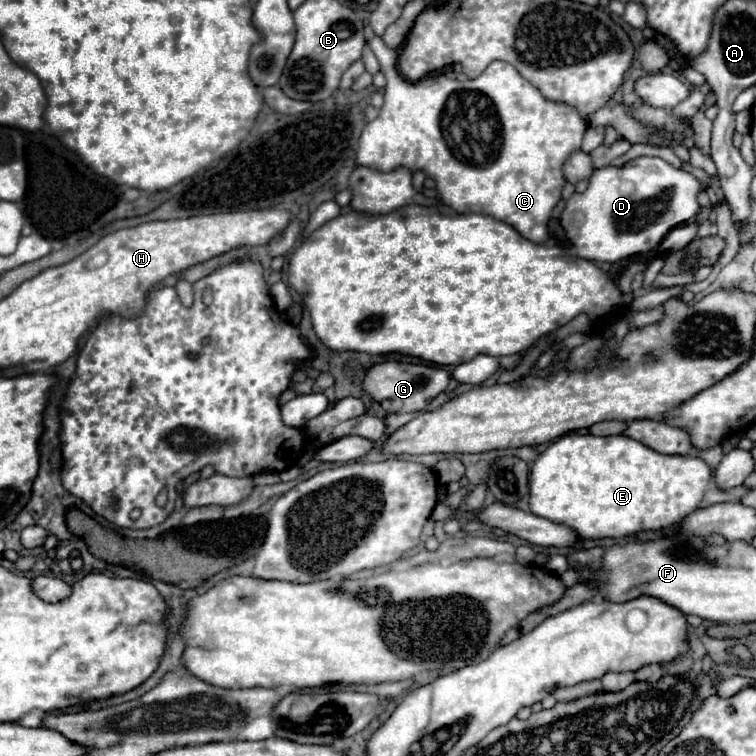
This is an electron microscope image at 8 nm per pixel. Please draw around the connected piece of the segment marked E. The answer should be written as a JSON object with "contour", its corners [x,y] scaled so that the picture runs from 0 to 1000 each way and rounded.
{"contour":[[[762,571],[759,574],[746,574],[738,582],[733,582],[704,614],[704,622],[701,622],[701,675],[709,683],[725,685],[725,688],[738,690],[738,693],[757,696],[775,714],[786,714],[786,712],[828,712],[828,709],[844,706],[844,704],[884,698],[884,696],[899,690],[913,677],[918,677],[923,672],[923,667],[929,664],[929,659],[931,659],[931,651],[934,651],[937,638],[939,638],[939,624],[942,624],[939,616],[929,606],[921,606],[921,603],[881,603],[881,601],[865,598],[862,593],[857,593],[849,585],[844,585],[839,579],[831,579],[825,574],[802,577],[802,579],[794,579],[794,577],[786,577],[786,574],[762,574]]]}

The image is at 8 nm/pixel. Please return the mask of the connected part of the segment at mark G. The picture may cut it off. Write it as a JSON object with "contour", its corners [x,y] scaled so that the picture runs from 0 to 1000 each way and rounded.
{"contour":[[[508,479],[492,484],[484,495],[481,513],[484,519],[505,534],[511,545],[548,545],[561,542],[569,529],[585,521],[595,508],[595,495],[582,484],[563,484],[563,481],[540,481],[540,479]]]}

